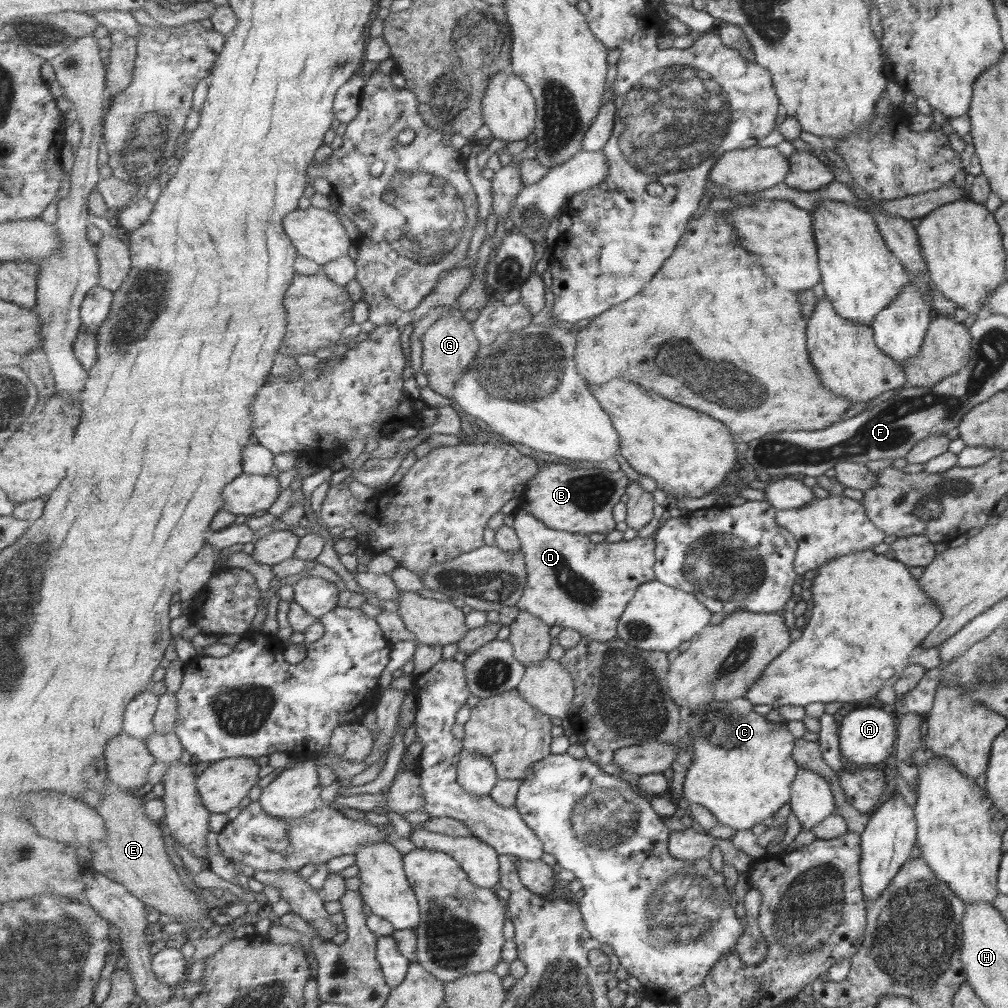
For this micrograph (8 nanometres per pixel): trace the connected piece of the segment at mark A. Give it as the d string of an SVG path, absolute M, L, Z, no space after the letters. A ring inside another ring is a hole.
M858 705L857 708L849 711L842 718L837 733L838 749L843 762L855 765L884 765L893 751L893 740L895 740L893 722L895 721L894 714L871 706Z

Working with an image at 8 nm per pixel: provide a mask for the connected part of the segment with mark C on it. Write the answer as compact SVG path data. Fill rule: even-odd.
M744 697L706 704L701 710L690 709L691 718L685 722L688 732L694 738L695 760L685 775L683 797L679 801L704 806L717 822L736 831L750 830L754 824L765 822L788 802L790 784L798 768L792 758L794 739L791 733L785 726L767 721L759 712L753 712L752 706L752 702Z

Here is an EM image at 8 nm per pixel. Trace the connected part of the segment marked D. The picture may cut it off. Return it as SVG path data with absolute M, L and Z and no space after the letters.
M517 508L514 513L513 527L522 542L528 572L528 581L523 596L516 604L517 608L541 617L549 627L573 628L582 638L605 643L617 639L621 617L634 599L637 589L642 584L656 580L657 559L654 537L636 536L631 540L618 542L604 540L601 543L593 543L589 540L589 535L549 528L544 521L521 508Z

